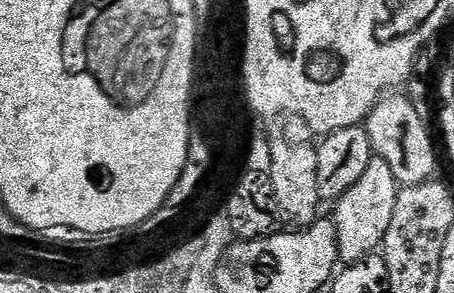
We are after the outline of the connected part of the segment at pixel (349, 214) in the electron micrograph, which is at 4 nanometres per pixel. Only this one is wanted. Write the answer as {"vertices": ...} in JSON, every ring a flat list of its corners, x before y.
{"vertices":[[374,157,370,165,366,165,366,173,362,173,354,189,335,200,336,244,345,264,357,263,359,259,381,250,386,229,390,229,390,220,394,217,394,201,398,201,401,186,394,177,394,169,390,169,386,161]]}

